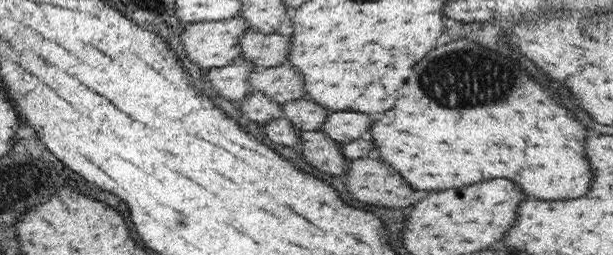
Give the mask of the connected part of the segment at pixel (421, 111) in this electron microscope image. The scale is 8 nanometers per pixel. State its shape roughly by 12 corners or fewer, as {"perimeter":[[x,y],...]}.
{"perimeter":[[429,51],[377,113],[413,189],[591,185],[585,127],[511,57]]}

